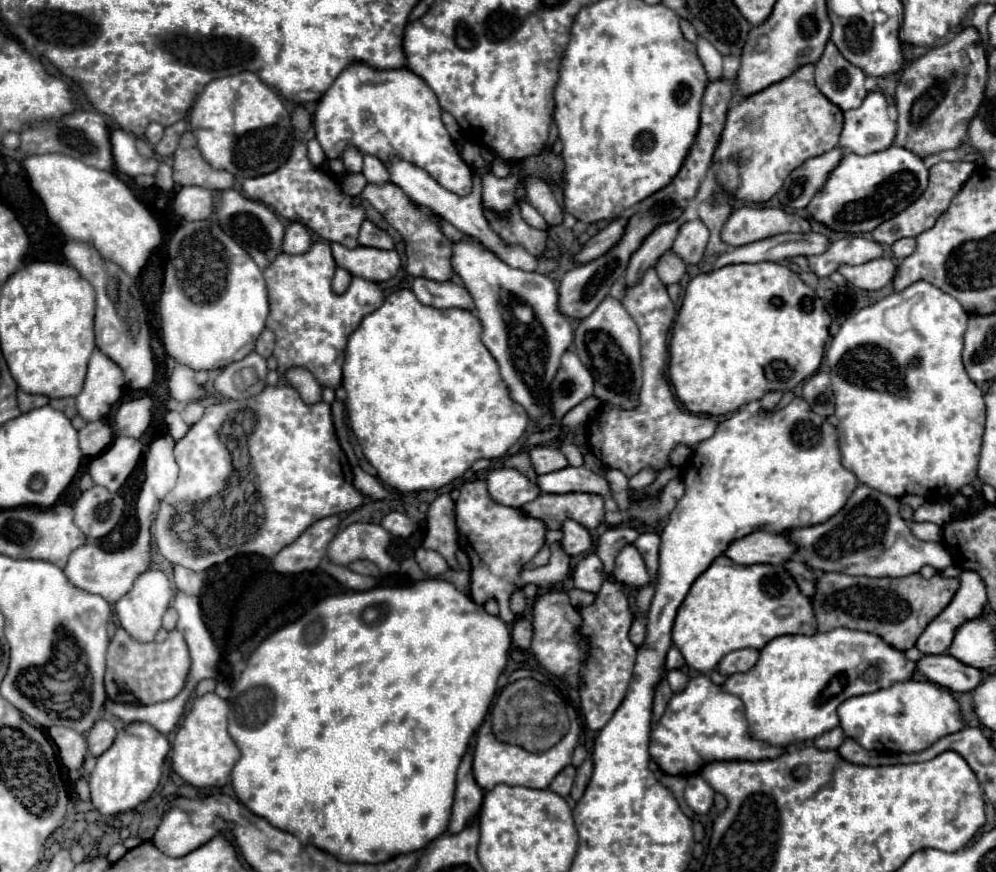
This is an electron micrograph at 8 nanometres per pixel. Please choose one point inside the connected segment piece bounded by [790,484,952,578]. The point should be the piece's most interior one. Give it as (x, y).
(867, 537)

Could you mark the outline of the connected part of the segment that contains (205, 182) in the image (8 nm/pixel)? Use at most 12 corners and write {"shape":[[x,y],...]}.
{"shape":[[192,132],[174,152],[180,186],[226,190],[234,176],[212,170],[200,158]]}

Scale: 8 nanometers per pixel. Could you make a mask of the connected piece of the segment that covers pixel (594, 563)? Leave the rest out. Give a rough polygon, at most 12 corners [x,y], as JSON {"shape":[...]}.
{"shape":[[586,554],[576,566],[574,588],[600,590],[600,558]]}

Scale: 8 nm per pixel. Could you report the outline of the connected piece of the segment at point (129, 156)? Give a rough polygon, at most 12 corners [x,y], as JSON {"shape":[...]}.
{"shape":[[112,130],[116,168],[128,176],[156,174],[158,160],[136,152],[136,136]]}

